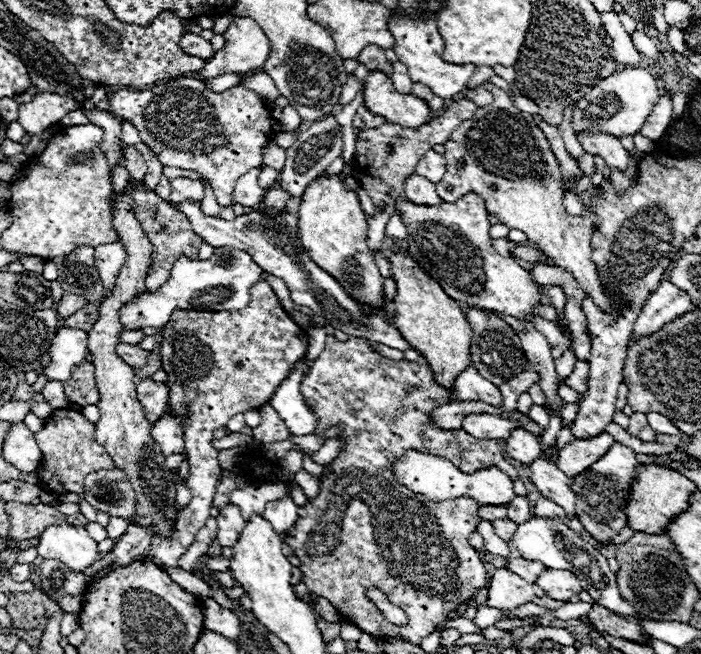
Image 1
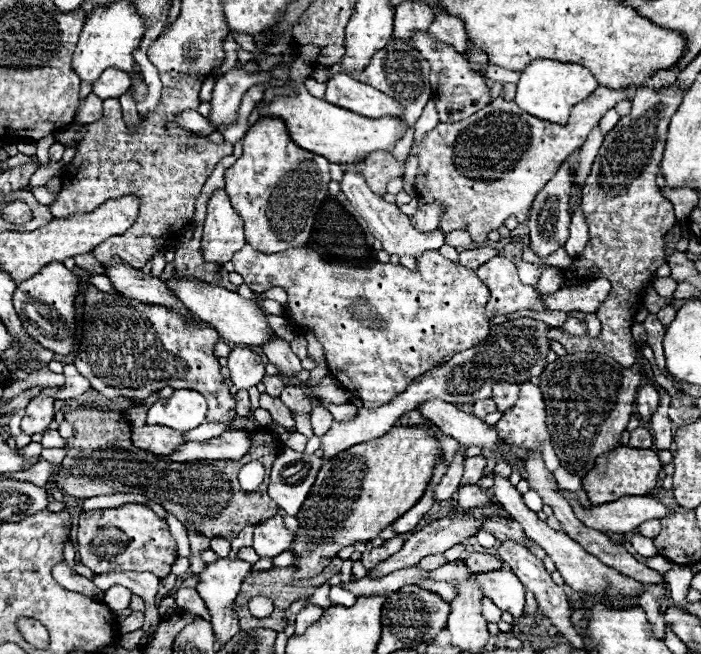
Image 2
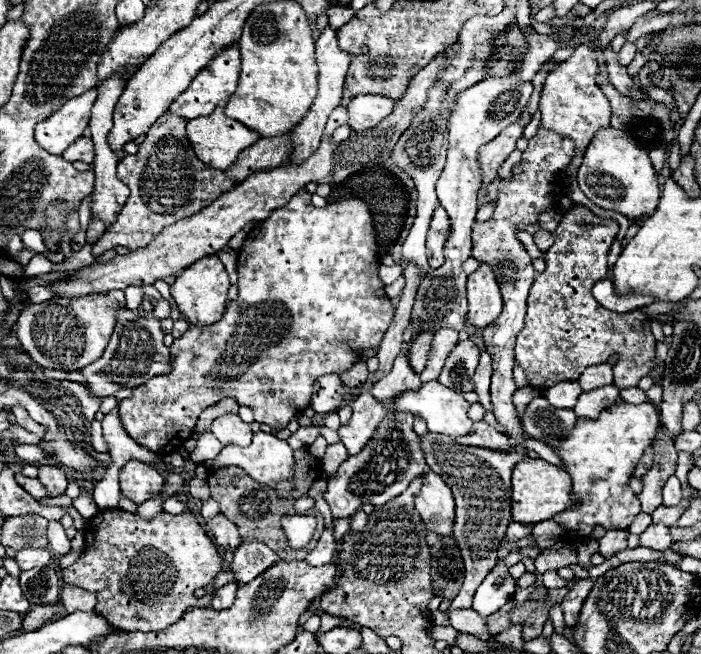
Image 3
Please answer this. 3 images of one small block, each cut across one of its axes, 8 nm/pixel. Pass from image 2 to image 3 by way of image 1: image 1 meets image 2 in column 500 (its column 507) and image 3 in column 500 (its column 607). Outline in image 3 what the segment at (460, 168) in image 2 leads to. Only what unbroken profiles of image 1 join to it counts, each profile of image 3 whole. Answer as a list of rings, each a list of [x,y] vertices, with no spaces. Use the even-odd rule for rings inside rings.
[[[484,262],[468,276],[468,322],[486,328],[502,312],[502,296],[494,272]]]

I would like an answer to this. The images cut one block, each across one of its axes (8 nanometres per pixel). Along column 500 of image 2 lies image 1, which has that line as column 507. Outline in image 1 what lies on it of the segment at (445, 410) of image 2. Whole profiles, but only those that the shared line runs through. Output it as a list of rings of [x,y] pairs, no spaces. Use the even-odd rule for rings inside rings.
[[[514,430],[506,440],[506,452],[510,458],[518,460],[522,466],[530,466],[530,462],[542,456],[540,440],[528,430]]]

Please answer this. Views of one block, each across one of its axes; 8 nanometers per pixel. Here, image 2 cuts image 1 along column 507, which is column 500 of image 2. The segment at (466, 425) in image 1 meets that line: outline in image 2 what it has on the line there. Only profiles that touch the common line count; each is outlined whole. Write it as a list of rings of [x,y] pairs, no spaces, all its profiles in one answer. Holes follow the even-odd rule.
[[[524,382],[520,386],[520,398],[516,402],[514,408],[510,408],[508,412],[504,412],[504,416],[500,418],[498,424],[494,424],[494,430],[498,432],[498,438],[502,436],[506,444],[510,446],[520,446],[520,448],[542,448],[542,454],[544,454],[544,462],[546,462],[546,468],[550,472],[554,472],[560,462],[554,454],[554,448],[550,446],[550,434],[548,434],[548,428],[546,428],[546,406],[544,406],[544,398],[542,398],[542,392],[540,388],[534,384],[534,382]]]

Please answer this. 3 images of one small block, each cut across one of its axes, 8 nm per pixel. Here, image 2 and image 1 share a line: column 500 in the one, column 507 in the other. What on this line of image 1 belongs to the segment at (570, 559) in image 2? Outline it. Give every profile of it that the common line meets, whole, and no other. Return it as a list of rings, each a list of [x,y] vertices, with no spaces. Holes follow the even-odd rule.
[[[408,450],[406,454],[402,454],[402,458],[398,458],[398,462],[394,462],[392,470],[394,470],[398,484],[402,484],[408,490],[414,490],[418,494],[424,494],[436,502],[442,502],[448,498],[458,498],[458,496],[470,496],[480,506],[484,506],[484,504],[506,506],[514,498],[512,480],[498,468],[484,468],[474,474],[465,474],[444,457]]]

